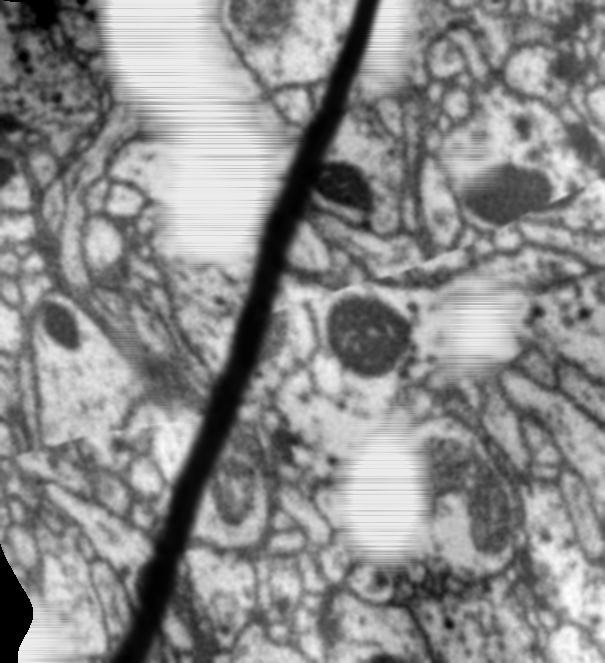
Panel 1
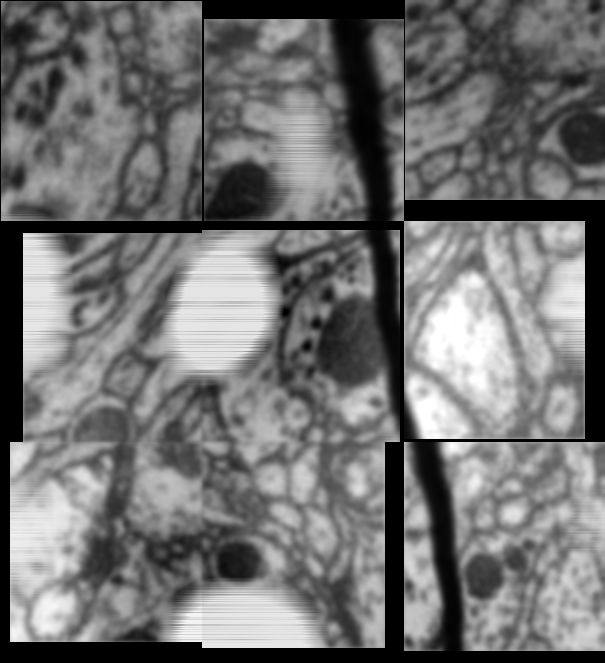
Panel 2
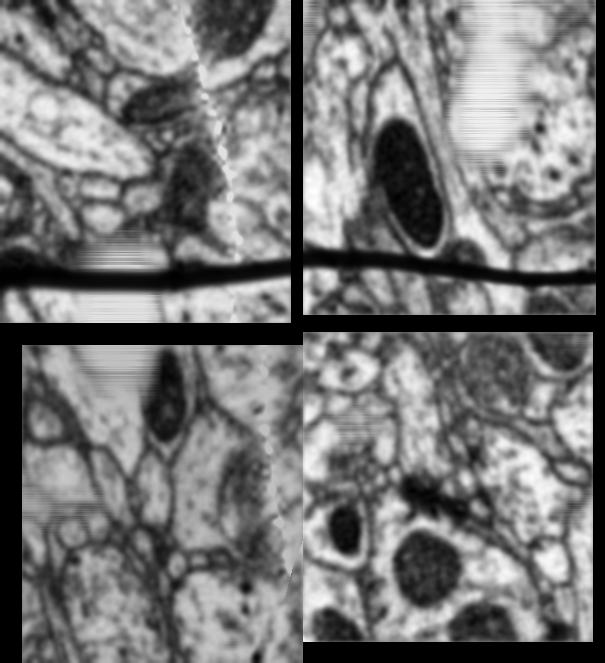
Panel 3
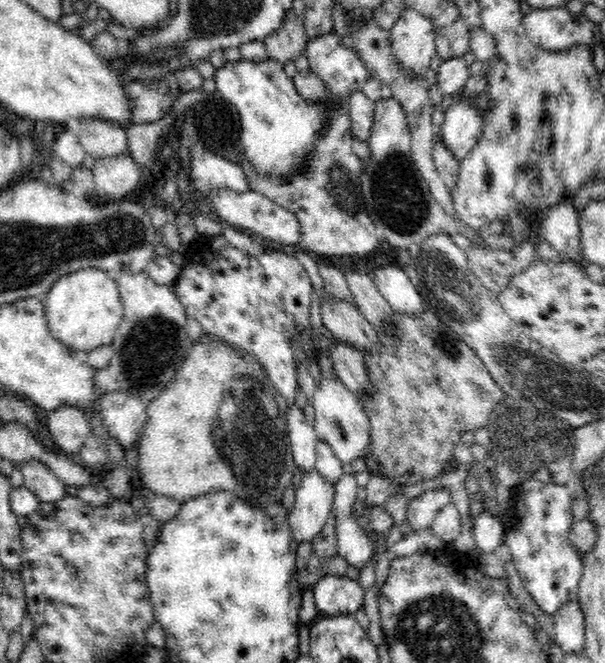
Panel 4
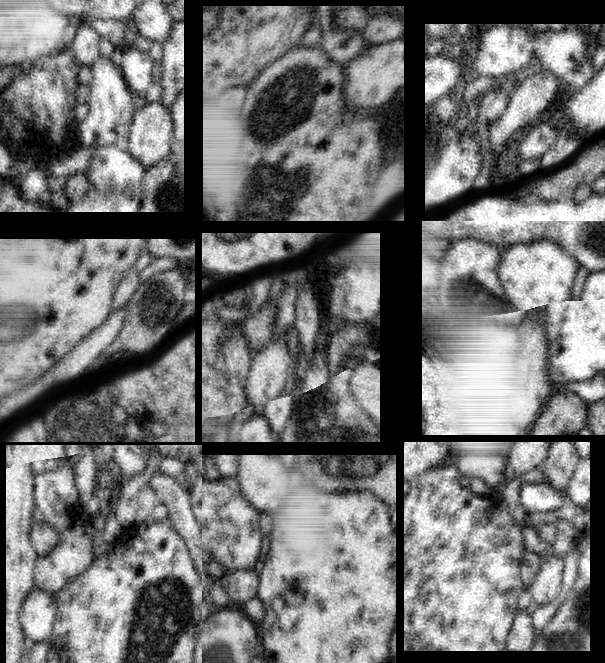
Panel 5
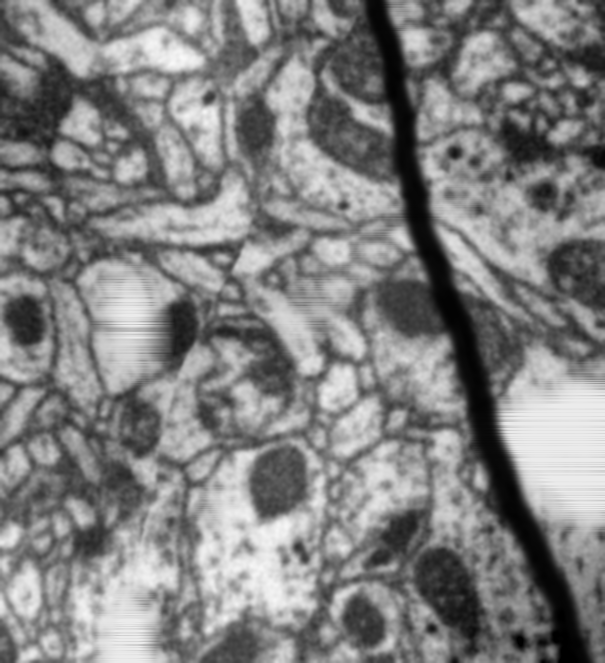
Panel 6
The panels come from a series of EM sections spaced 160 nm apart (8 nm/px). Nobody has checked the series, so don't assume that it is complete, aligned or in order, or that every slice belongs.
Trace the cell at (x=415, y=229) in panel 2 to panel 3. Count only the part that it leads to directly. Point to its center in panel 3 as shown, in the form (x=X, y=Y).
(x=105, y=217)

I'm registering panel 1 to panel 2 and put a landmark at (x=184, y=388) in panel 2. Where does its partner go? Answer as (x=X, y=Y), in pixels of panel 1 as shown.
(x=444, y=367)

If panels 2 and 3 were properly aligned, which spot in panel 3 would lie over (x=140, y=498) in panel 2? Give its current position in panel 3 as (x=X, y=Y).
(x=457, y=459)

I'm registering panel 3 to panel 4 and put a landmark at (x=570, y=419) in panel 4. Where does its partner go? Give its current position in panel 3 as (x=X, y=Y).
(x=533, y=356)

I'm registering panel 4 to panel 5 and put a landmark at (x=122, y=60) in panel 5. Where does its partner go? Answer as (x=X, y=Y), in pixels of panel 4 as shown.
(x=461, y=56)

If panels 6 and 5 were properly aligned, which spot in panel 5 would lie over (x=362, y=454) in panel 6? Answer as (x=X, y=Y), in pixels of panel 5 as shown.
(x=246, y=485)

